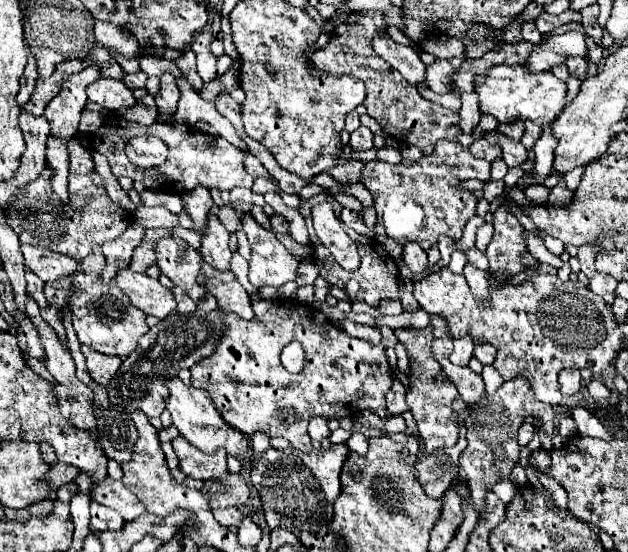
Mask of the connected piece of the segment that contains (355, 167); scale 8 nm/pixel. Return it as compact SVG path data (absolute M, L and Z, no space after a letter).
M343 146L339 162L337 162L335 168L329 170L329 174L341 184L355 184L355 182L359 182L359 172L361 172L363 166L365 166L365 162L353 160L351 158L351 148Z

